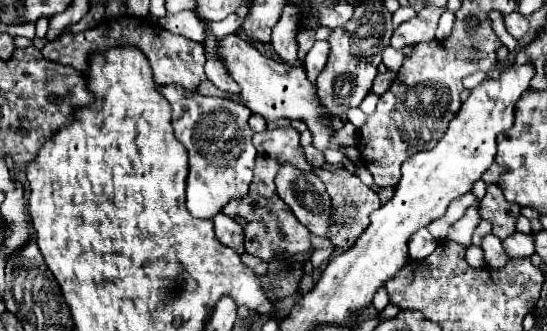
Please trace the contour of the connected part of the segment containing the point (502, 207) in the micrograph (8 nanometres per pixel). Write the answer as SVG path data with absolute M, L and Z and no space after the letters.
M488 184L486 194L478 206L478 214L482 220L488 220L492 224L494 236L498 236L500 240L506 240L506 236L512 236L516 232L516 220L520 216L520 206L506 202L500 186Z

